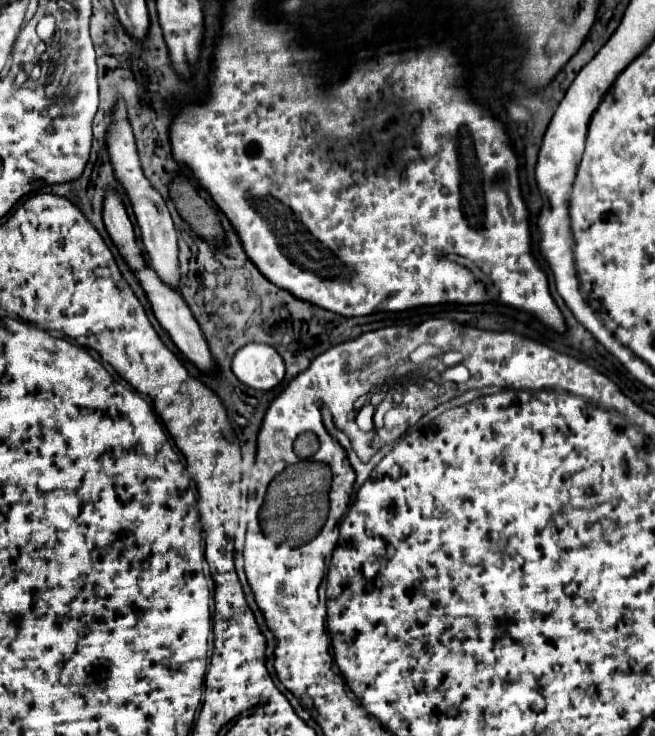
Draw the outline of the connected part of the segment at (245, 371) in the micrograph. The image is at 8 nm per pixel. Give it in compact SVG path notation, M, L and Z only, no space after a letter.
M246 344L232 360L232 372L254 390L272 390L284 378L284 360L268 344Z

